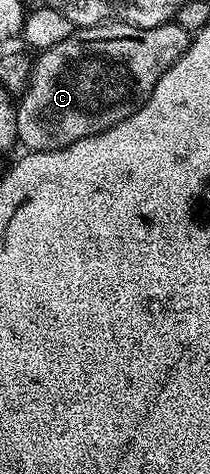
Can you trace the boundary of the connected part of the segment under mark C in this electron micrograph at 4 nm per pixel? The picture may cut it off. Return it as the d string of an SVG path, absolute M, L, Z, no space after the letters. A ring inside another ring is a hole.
M121 21L100 23L96 27L84 27L74 30L60 45L52 45L52 49L37 52L30 69L30 80L26 83L26 90L21 92L17 100L18 112L16 113L16 129L18 130L18 142L27 152L32 151L59 151L76 141L84 141L84 137L92 137L96 133L104 133L109 127L115 127L120 121L127 119L132 113L136 113L139 107L144 106L148 96L156 89L160 77L180 61L180 57L190 48L191 32L185 31L178 23L173 21L161 23L155 27L133 27Z

